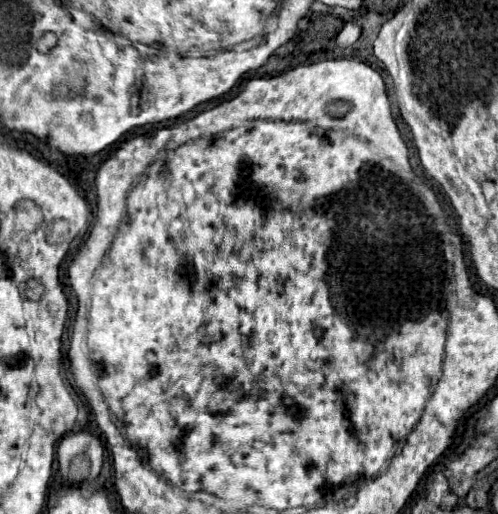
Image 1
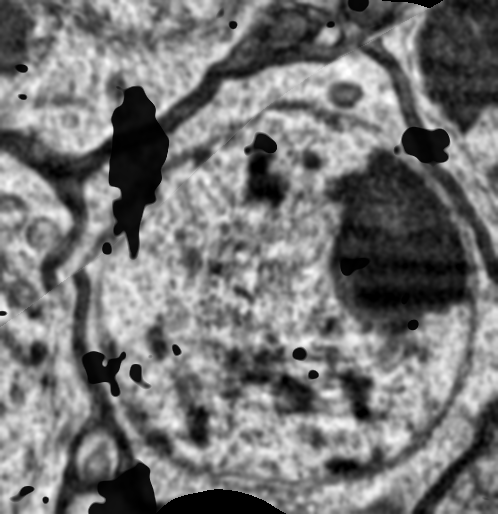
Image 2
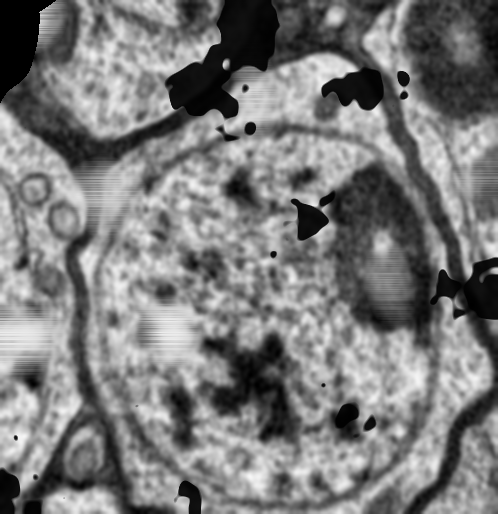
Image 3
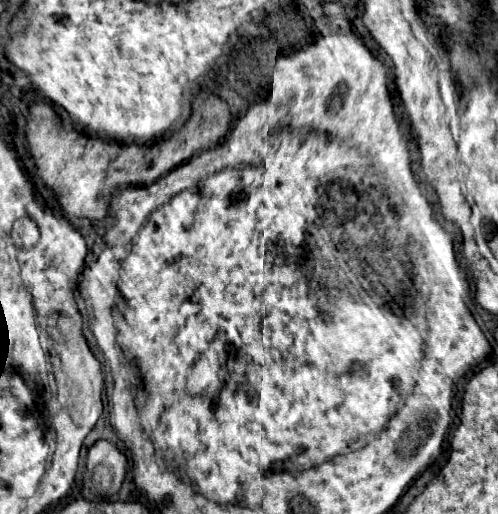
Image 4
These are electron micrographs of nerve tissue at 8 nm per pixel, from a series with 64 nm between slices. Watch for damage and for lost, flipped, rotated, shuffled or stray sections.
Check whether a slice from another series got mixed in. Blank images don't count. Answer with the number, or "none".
none

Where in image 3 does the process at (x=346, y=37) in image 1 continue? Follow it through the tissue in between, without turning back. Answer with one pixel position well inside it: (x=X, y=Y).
(x=335, y=17)

